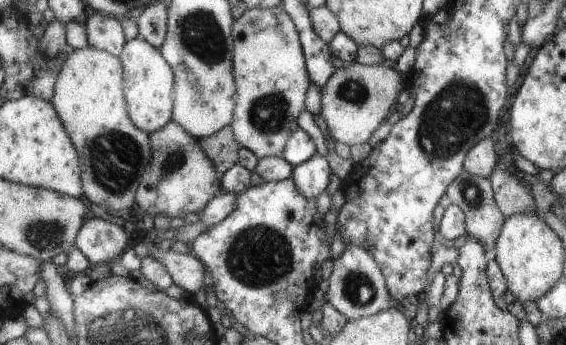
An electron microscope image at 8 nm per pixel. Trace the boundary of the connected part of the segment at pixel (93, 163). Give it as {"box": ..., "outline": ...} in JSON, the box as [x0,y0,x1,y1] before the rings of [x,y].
{"box":[53,46,153,213],"outline":[[[94,46],[76,48],[67,55],[63,62],[55,86],[53,104],[69,131],[81,158],[82,181],[84,195],[88,201],[104,206],[108,212],[118,213],[135,207],[137,192],[140,188],[143,175],[150,162],[153,161],[153,147],[151,135],[134,124],[130,106],[125,98],[124,75],[125,71],[121,59],[106,50],[98,50]]]}

